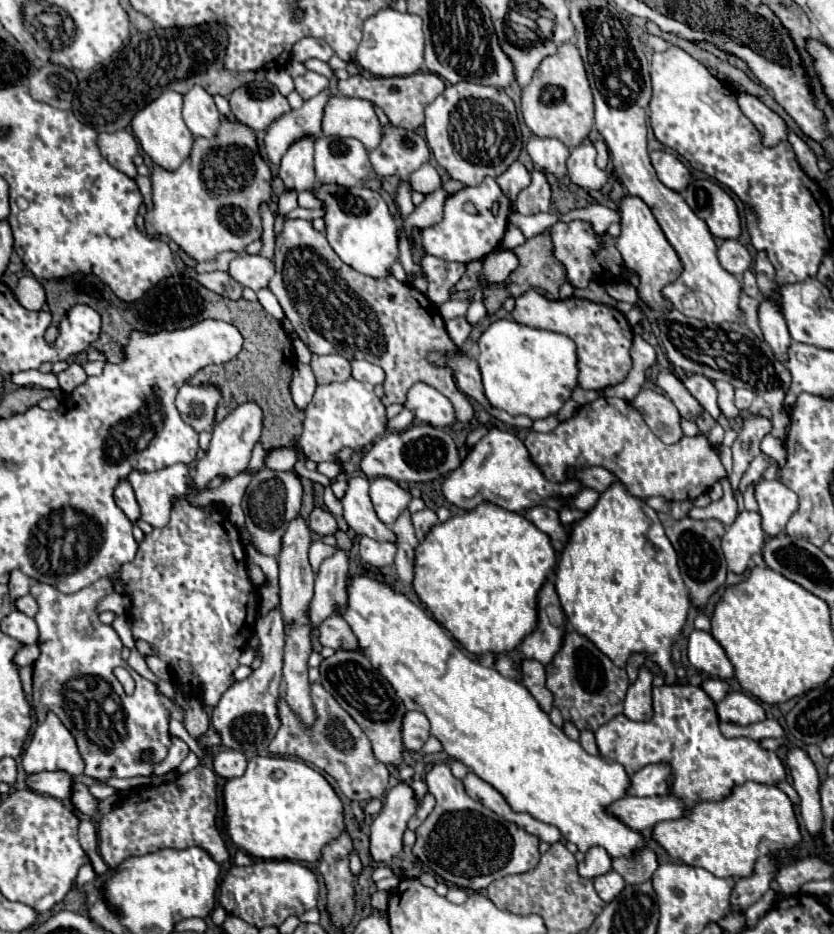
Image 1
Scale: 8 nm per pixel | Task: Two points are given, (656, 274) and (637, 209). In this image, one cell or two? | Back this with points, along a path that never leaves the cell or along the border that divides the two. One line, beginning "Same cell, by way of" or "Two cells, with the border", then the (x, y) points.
Same cell, by way of (637, 231)

